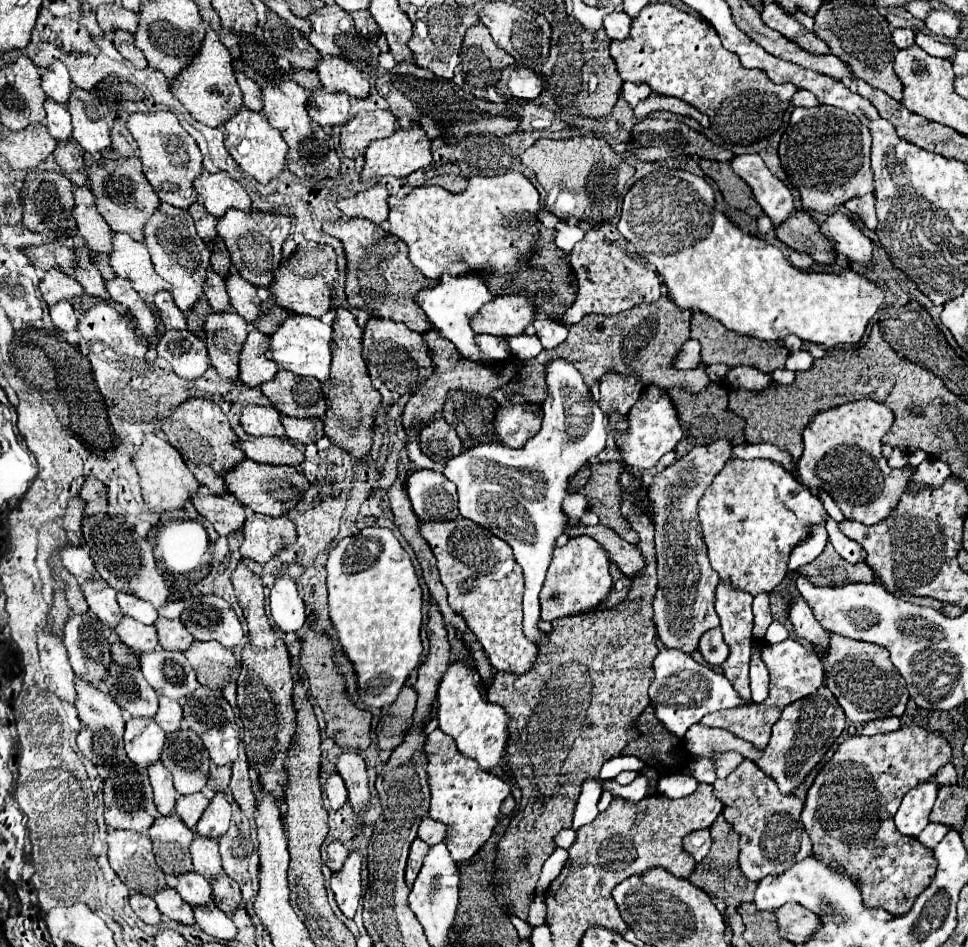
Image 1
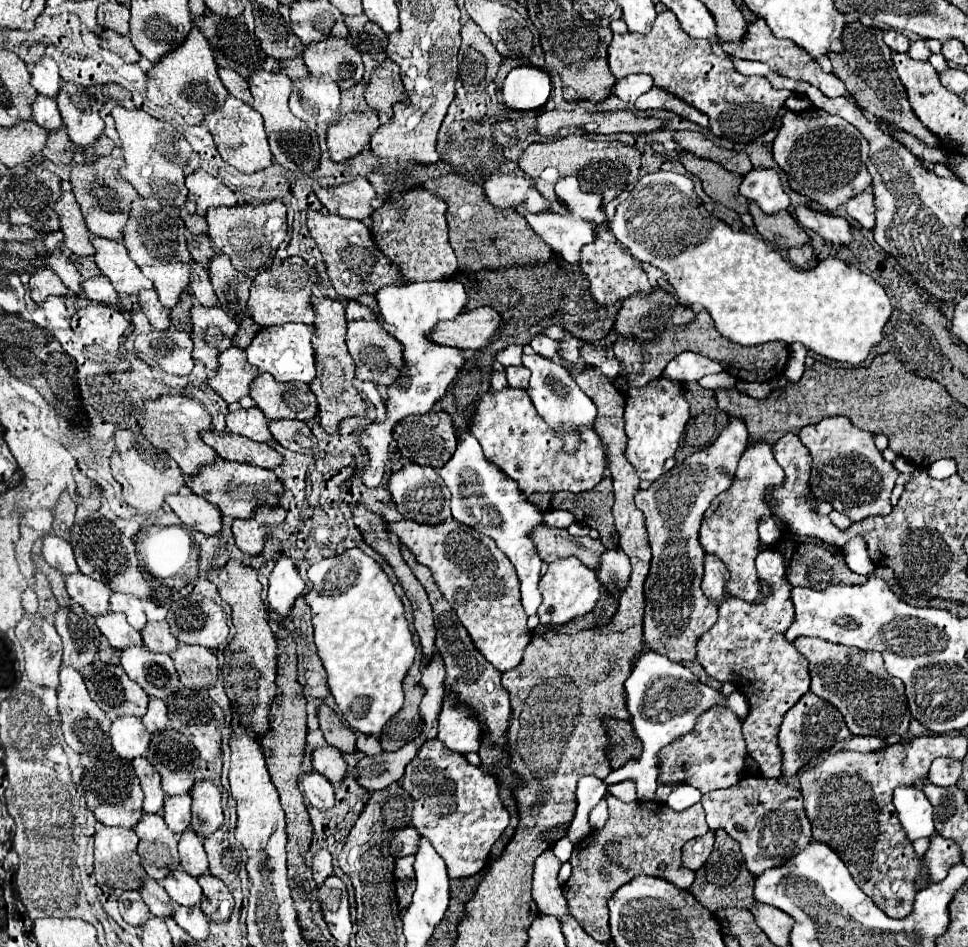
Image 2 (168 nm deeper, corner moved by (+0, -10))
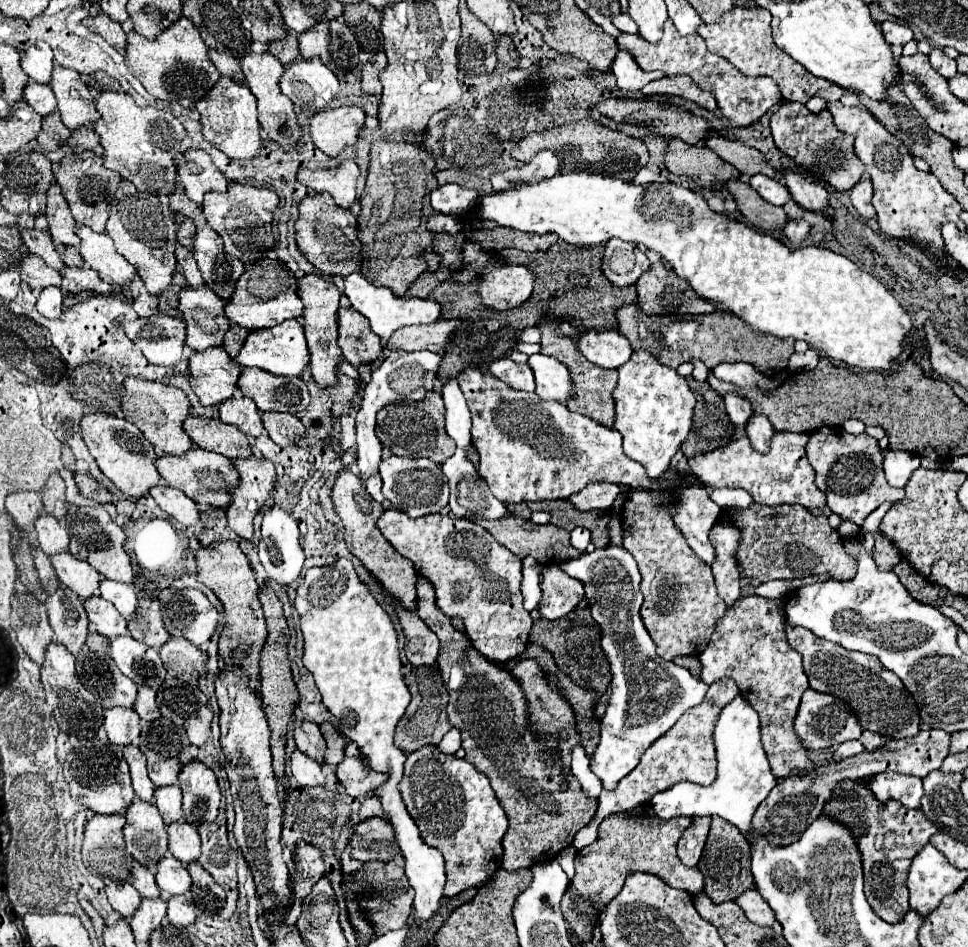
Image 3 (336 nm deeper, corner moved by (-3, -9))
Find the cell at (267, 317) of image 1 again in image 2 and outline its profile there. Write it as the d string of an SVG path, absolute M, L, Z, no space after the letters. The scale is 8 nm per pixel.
M245 318L243 322L241 322L241 326L239 326L239 330L237 330L237 334L233 336L233 346L237 346L237 348L247 348L249 346L249 342L253 340L253 334L257 334L261 330L261 326L257 326L251 318Z

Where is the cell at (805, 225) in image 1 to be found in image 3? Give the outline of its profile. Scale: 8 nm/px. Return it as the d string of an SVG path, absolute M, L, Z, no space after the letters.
M732 181L726 185L728 191L734 195L738 209L742 215L764 233L772 233L774 229L784 229L788 223L788 215L782 207L774 207L768 201L764 201L748 183Z

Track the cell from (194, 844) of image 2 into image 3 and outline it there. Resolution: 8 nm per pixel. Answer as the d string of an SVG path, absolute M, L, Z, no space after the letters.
M184 819L168 825L168 835L170 843L168 849L170 853L182 861L184 865L198 861L200 857L200 835L194 825L188 825Z

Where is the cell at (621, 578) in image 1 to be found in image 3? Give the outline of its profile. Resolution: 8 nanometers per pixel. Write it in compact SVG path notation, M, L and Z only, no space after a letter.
M588 607L576 609L568 613L568 617L562 617L556 621L542 617L532 625L532 631L530 631L530 643L544 645L548 651L552 651L558 669L564 671L576 685L596 691L598 699L606 693L606 687L612 681L612 675L608 669L608 657L600 647L600 639L602 639L600 625L592 619L592 613Z

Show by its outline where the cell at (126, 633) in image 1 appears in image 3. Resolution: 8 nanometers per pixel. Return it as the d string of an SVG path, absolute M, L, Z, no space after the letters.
M90 597L88 601L84 601L84 609L88 613L90 623L100 635L108 639L128 635L128 621L118 613L118 609L110 601L102 597Z

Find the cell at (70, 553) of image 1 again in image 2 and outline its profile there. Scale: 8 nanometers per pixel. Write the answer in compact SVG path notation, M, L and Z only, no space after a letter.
M47 534L43 538L43 546L41 546L41 556L43 560L57 568L61 574L73 574L79 572L75 556L73 556L73 548L67 540L61 540L55 534Z

